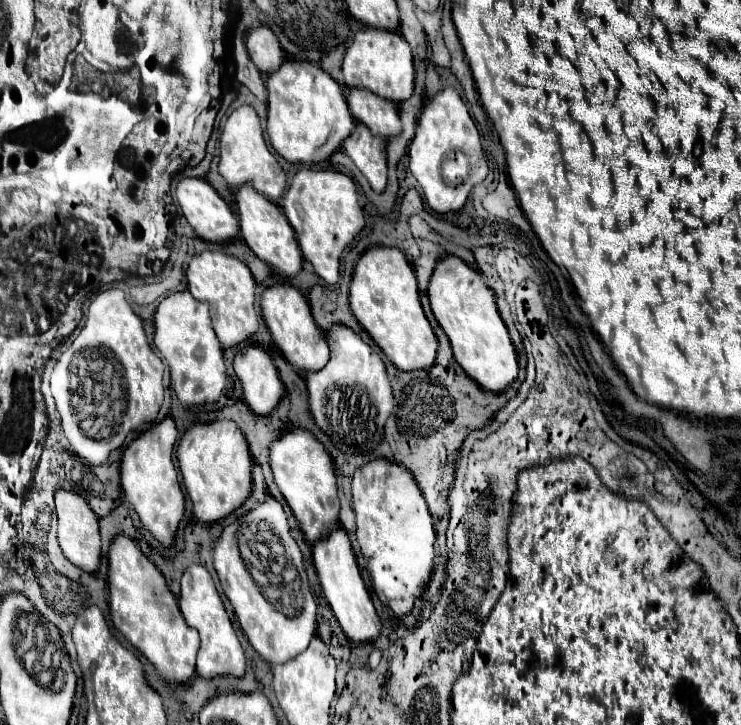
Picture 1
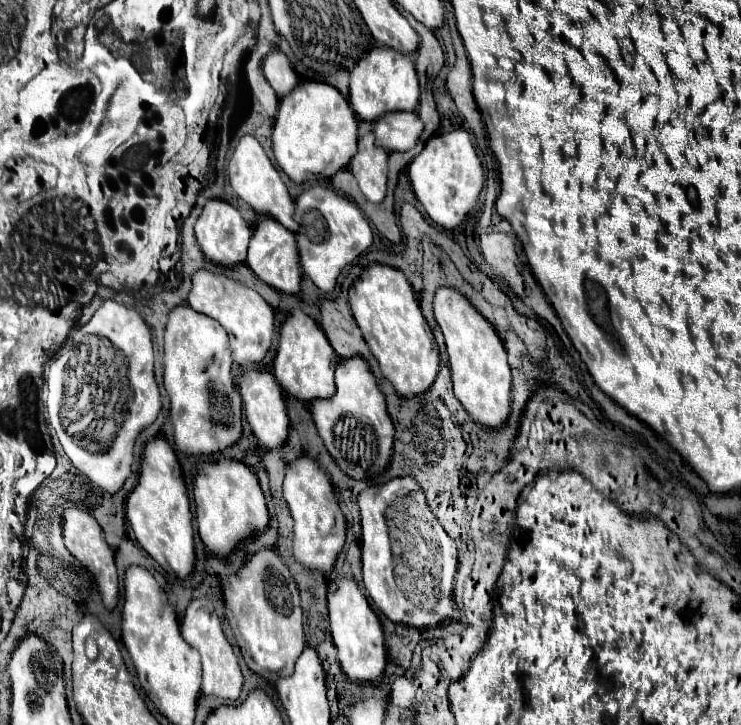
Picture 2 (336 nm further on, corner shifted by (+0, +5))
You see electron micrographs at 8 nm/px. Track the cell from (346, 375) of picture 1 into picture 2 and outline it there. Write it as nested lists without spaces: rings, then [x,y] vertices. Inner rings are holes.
[[[364,358],[340,360],[336,368],[336,392],[330,398],[310,402],[310,410],[330,456],[344,470],[344,474],[366,480],[384,472],[392,454],[392,420],[386,410],[386,396],[378,388],[374,374]]]

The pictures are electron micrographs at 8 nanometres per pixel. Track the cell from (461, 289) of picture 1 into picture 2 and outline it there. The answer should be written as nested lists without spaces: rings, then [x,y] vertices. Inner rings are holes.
[[[442,286],[434,296],[434,316],[448,348],[448,364],[452,370],[454,394],[466,406],[468,414],[488,428],[498,428],[510,414],[512,374],[506,358],[506,348],[492,324],[468,302],[462,292]]]

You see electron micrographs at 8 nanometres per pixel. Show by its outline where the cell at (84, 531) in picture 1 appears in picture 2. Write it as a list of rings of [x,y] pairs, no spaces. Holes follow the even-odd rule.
[[[76,506],[66,508],[64,510],[64,518],[62,518],[62,536],[64,536],[64,544],[66,544],[68,552],[84,568],[88,568],[94,574],[94,578],[96,578],[96,582],[100,586],[104,604],[108,608],[114,608],[116,602],[118,602],[118,574],[116,574],[116,566],[114,566],[114,550],[106,544],[104,532],[102,532],[100,524],[96,522],[96,518],[90,516],[88,512],[76,508]]]

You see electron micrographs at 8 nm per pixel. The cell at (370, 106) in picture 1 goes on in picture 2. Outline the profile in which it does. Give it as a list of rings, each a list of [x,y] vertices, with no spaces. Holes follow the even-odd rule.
[[[388,112],[374,122],[376,144],[388,152],[410,150],[420,138],[424,124],[416,112]]]

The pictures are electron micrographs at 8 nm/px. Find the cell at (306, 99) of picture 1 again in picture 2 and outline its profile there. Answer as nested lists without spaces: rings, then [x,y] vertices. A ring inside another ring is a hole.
[[[304,80],[280,100],[272,132],[272,150],[278,166],[294,182],[304,182],[306,174],[318,174],[324,178],[334,176],[340,168],[346,168],[352,154],[356,154],[356,142],[358,118],[348,100],[334,86]]]

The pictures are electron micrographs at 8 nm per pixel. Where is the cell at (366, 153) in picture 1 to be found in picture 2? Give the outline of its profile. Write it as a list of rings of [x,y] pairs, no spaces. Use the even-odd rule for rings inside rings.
[[[372,132],[358,140],[358,152],[350,160],[350,172],[356,176],[360,190],[370,202],[382,202],[386,196],[386,160],[388,152],[376,146]]]

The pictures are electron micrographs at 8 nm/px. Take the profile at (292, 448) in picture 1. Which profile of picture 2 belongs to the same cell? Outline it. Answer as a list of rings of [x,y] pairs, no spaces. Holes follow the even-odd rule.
[[[302,454],[286,466],[284,478],[284,500],[288,502],[290,514],[294,518],[294,534],[292,534],[292,550],[298,562],[302,562],[310,570],[318,570],[328,574],[334,568],[334,562],[346,540],[346,520],[338,506],[334,488],[326,472],[318,466],[316,460]]]

